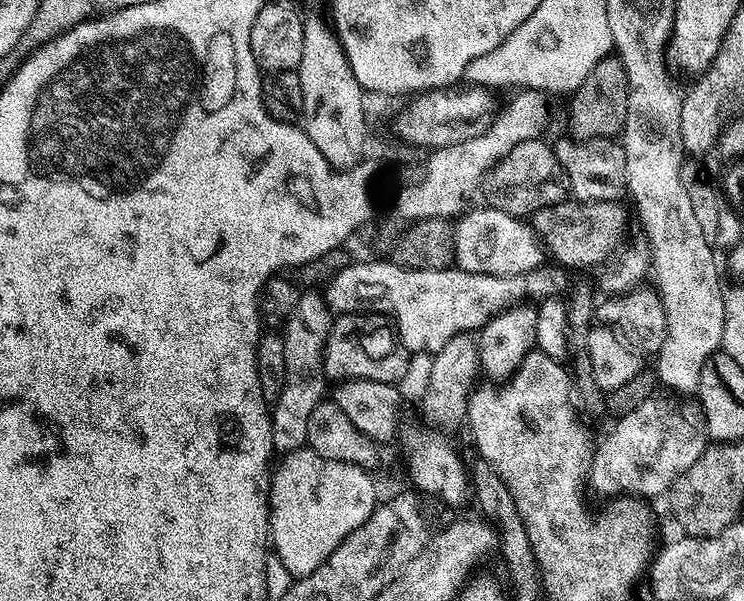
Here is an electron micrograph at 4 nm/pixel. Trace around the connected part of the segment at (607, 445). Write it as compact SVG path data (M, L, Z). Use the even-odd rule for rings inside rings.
M653 394L644 399L620 417L622 418L597 442L592 466L588 468L588 480L591 487L593 484L604 494L610 494L609 496L631 494L642 498L665 495L673 481L687 471L704 452L700 448L700 432L705 427L701 423L688 421L666 397L660 394Z

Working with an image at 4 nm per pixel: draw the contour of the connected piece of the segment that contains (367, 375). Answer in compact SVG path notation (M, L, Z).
M359 311L340 314L332 324L332 333L323 345L324 375L338 378L359 378L377 380L395 385L406 372L409 353L398 346L398 336L389 317L360 316Z

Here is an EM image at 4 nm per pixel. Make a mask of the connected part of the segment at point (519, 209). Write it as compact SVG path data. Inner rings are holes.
M537 138L535 140L527 140L526 142L518 142L518 146L514 146L514 150L510 150L510 154L506 154L506 158L502 158L496 163L491 170L480 181L479 191L484 192L483 203L489 208L497 208L511 216L520 216L529 212L535 213L537 210L547 209L553 204L565 203L566 197L569 195L568 179L562 170L562 166L556 157L555 147L551 143L547 144L547 139Z

